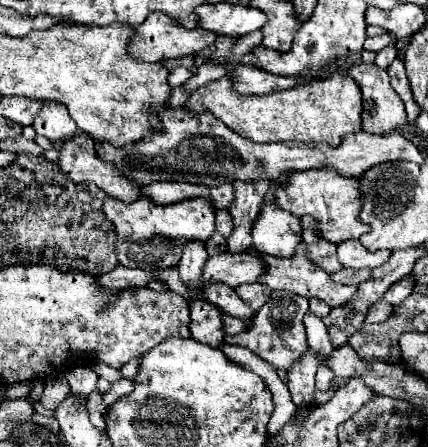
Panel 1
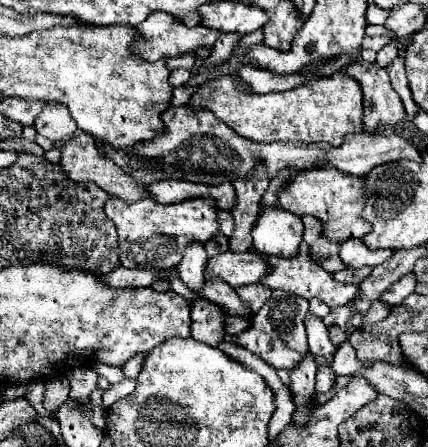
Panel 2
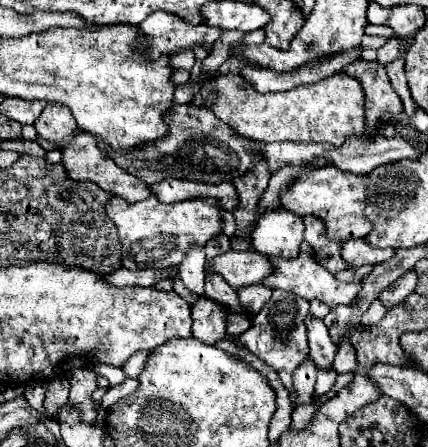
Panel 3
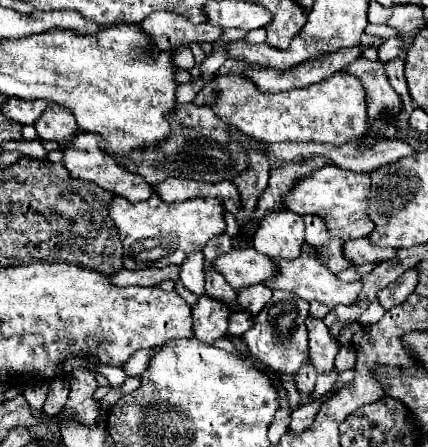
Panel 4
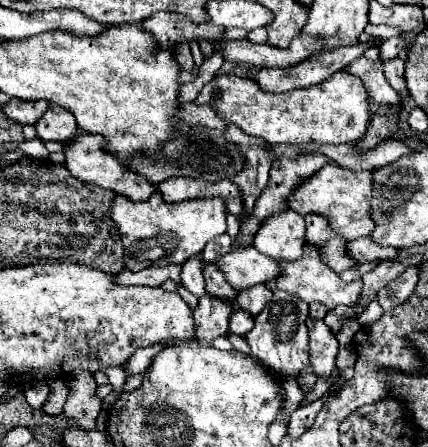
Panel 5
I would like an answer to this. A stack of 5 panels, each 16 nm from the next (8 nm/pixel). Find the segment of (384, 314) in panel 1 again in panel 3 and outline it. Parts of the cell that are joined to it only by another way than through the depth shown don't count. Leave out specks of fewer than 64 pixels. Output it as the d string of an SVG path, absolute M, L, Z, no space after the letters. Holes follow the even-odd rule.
M374 300L372 304L370 304L370 308L362 314L362 320L360 320L360 324L362 326L370 326L370 324L376 324L378 320L382 320L384 318L384 314L386 314L386 308L378 302L378 300Z

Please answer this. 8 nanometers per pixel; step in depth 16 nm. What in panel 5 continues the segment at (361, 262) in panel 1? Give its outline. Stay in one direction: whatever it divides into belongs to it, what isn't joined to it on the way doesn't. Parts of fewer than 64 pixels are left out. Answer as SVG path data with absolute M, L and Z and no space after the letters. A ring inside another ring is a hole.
M372 236L360 238L360 240L350 240L346 244L348 254L356 258L358 262L368 262L368 260L386 260L396 256L396 248L380 248L378 244L372 244Z

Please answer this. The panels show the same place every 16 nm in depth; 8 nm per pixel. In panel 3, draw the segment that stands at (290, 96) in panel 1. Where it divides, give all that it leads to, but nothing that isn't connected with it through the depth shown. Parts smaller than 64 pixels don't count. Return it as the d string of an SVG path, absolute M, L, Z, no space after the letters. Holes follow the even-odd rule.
M346 72L332 74L316 84L294 88L278 94L258 94L244 86L238 74L222 74L208 80L194 96L192 104L208 106L214 114L246 138L258 142L330 142L344 144L348 136L366 132L364 88Z

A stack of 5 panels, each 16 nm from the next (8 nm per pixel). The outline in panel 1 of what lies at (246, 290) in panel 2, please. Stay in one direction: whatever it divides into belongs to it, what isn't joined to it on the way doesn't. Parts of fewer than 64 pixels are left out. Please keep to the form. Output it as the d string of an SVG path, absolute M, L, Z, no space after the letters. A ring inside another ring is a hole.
M242 284L242 286L236 288L236 294L238 294L254 312L258 312L258 310L266 304L270 290L268 290L264 284Z

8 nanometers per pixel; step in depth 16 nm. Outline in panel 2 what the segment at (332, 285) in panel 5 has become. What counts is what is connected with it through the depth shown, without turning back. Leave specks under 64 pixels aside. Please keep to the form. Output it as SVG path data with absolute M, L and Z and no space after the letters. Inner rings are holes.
M300 244L300 252L298 256L294 256L292 260L272 260L272 256L268 258L268 262L272 264L272 272L262 280L268 288L272 290L286 290L286 292L292 292L296 296L302 296L306 300L312 300L312 298L318 298L322 300L324 304L328 304L330 308L336 308L340 304L350 304L358 290L360 290L360 284L344 284L344 282L336 282L334 276L330 272L326 272L318 262L314 262L310 258L310 252L308 252L308 244Z

